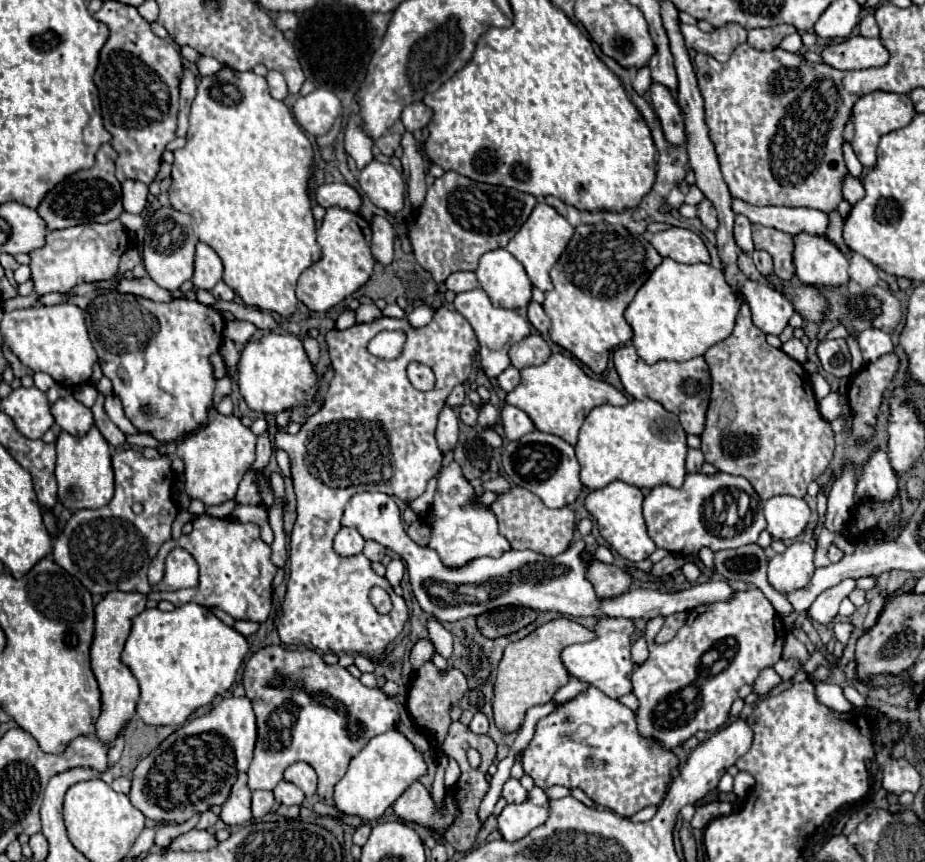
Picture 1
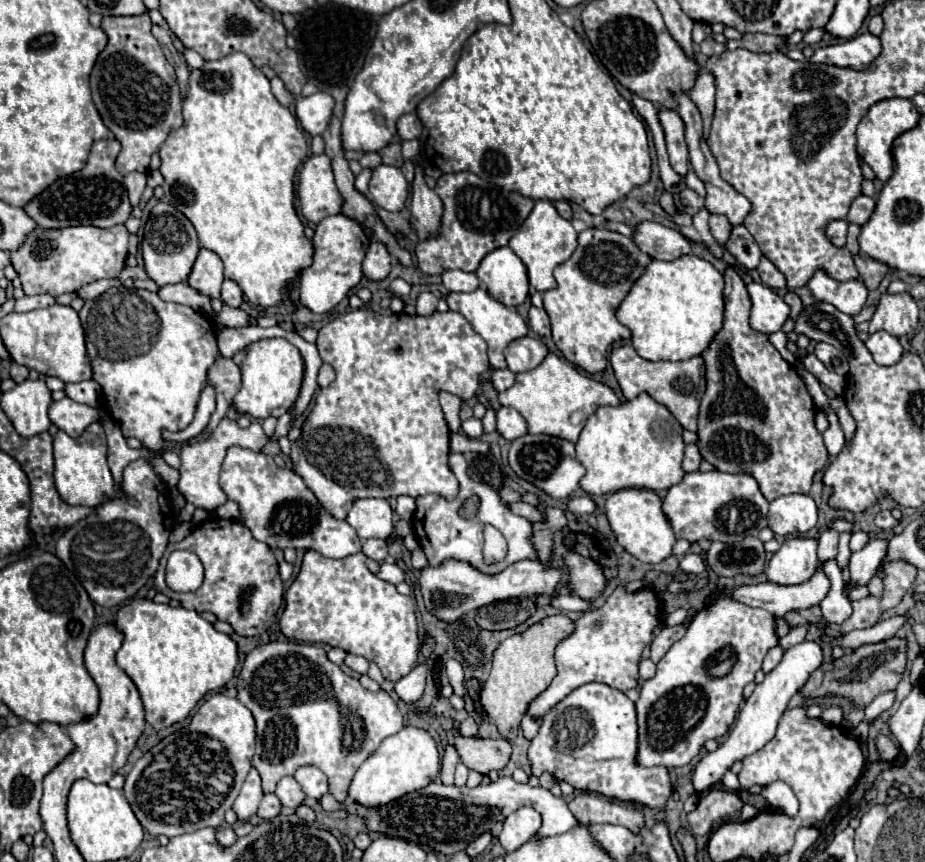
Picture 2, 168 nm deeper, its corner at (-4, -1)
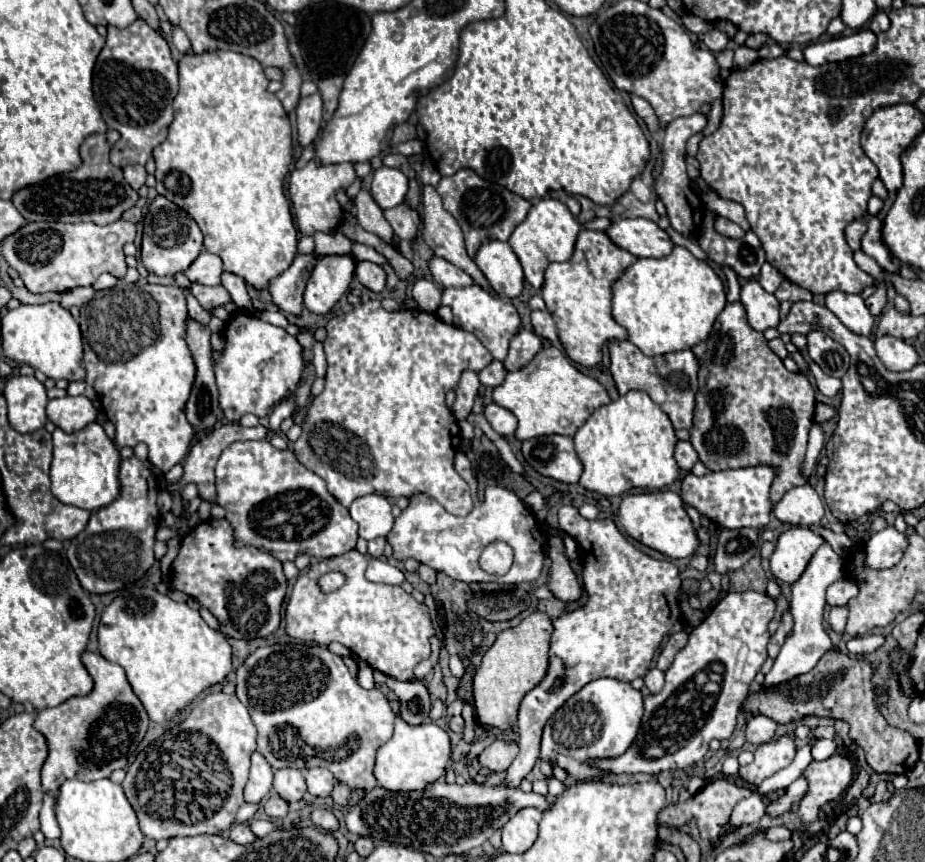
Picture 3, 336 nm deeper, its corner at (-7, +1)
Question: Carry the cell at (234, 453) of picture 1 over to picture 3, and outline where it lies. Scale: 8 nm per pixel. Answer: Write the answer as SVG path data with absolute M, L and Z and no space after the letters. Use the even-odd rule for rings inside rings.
M221 424L221 426L217 426L217 428L213 428L211 432L207 432L207 434L203 434L203 438L199 438L193 446L191 446L191 450L189 450L189 454L185 456L185 460L183 460L183 476L181 476L181 480L177 480L177 482L165 482L165 486L167 486L167 490L169 492L181 492L187 484L197 484L197 488L199 488L199 498L201 500L207 500L207 502L211 502L211 504L215 504L215 474L213 474L213 470L215 470L215 464L217 464L217 458L221 456L221 452L229 446L229 444L233 444L233 442L237 442L237 440L265 440L267 438L267 434L269 434L269 430L265 428L265 426L255 426L255 428L243 428L241 424Z

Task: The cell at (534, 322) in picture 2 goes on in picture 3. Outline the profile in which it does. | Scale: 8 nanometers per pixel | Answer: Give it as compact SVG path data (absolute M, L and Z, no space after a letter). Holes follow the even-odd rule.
M533 310L531 312L531 322L533 322L533 330L537 336L541 338L547 338L553 346L561 348L559 340L557 340L557 328L555 328L555 322L551 318L549 312L541 312L541 310Z

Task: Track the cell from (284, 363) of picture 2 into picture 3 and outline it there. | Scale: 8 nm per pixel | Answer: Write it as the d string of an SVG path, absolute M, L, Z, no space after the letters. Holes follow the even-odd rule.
M233 312L223 328L227 342L223 354L215 358L215 378L219 388L219 404L229 422L239 422L245 414L269 416L269 408L287 400L301 380L303 358L295 336L283 328L267 324L245 312Z

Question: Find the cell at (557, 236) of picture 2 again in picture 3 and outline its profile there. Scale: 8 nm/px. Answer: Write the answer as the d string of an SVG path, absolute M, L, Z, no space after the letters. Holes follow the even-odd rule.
M543 198L539 200L527 214L527 218L513 230L509 244L513 248L513 252L517 254L523 272L525 272L525 280L539 290L545 282L545 270L551 262L565 262L571 258L573 248L575 248L575 240L579 234L581 226L579 222L571 216L569 208L553 198Z

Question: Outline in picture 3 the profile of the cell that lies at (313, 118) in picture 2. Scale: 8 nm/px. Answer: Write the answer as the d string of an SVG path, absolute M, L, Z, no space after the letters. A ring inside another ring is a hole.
M311 94L301 98L297 104L297 130L299 130L299 144L307 146L311 140L319 136L319 126L323 118L323 98L321 94Z

